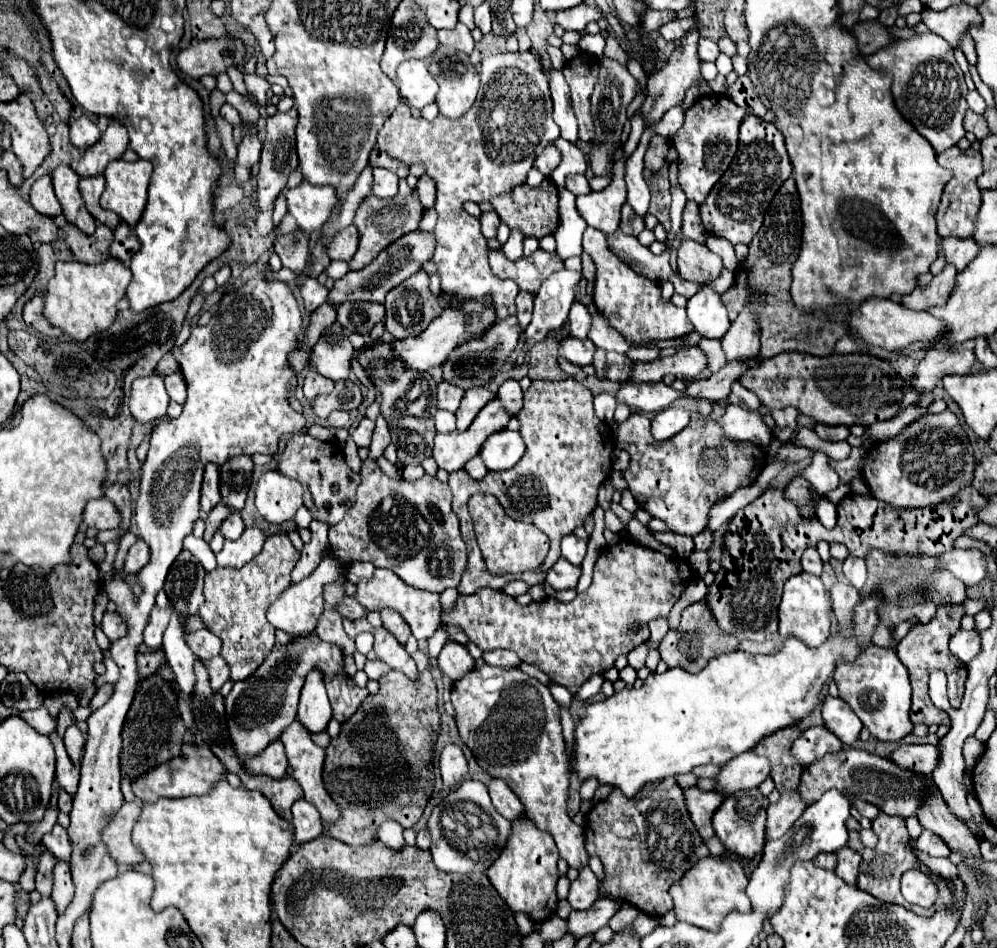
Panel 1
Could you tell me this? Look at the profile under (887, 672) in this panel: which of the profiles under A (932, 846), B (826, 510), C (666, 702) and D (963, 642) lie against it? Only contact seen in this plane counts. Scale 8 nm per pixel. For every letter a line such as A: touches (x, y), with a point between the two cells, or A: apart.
A: apart
B: apart
C: touches (850, 660)
D: apart

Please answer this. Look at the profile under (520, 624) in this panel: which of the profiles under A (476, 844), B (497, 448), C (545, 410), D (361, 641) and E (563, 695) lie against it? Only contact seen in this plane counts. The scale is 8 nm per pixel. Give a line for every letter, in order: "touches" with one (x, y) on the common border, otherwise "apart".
A: apart
B: apart
C: touches (480, 590)
D: apart
E: touches (563, 686)

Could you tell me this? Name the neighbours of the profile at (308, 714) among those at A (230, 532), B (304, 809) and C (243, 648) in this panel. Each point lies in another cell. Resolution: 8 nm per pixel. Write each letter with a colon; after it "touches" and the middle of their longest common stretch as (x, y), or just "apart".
A: apart
B: apart
C: apart

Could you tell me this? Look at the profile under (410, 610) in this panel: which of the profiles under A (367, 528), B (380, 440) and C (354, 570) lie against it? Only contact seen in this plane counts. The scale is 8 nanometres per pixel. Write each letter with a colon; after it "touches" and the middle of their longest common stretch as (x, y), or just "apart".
A: touches (406, 582)
B: apart
C: touches (366, 579)

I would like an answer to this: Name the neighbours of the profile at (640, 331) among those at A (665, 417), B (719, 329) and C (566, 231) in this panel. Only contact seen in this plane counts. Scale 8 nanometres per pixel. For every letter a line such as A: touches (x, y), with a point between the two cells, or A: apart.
A: apart
B: touches (689, 319)
C: touches (581, 238)

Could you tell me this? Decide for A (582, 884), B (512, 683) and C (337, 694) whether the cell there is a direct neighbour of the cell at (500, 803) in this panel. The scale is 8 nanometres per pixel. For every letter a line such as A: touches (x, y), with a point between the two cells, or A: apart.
A: apart
B: touches (514, 793)
C: apart

